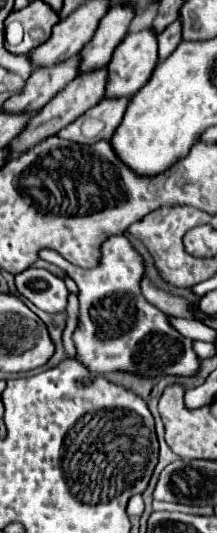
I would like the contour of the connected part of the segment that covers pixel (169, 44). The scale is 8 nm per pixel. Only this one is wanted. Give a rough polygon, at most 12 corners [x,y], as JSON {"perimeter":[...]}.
{"perimeter":[[179,20],[159,34],[159,60],[165,60],[181,42]]}

